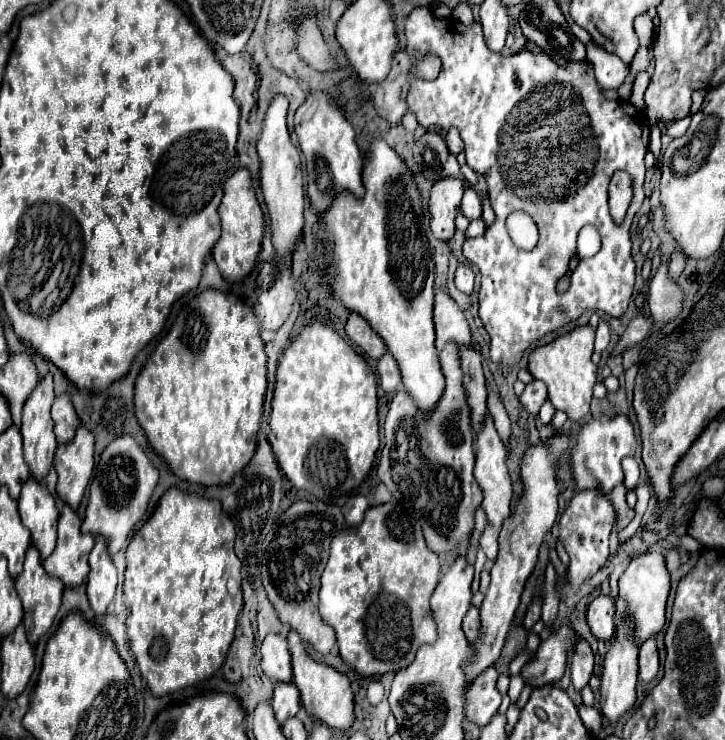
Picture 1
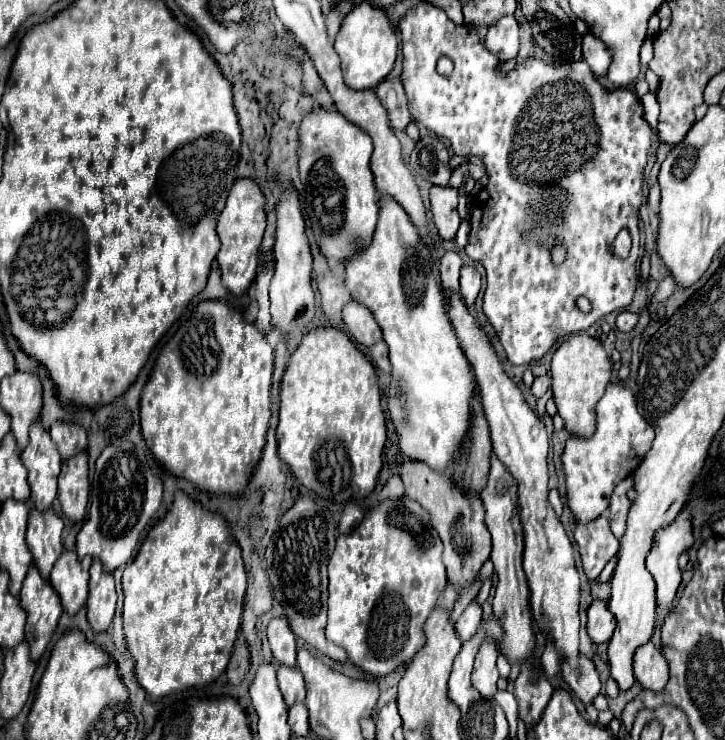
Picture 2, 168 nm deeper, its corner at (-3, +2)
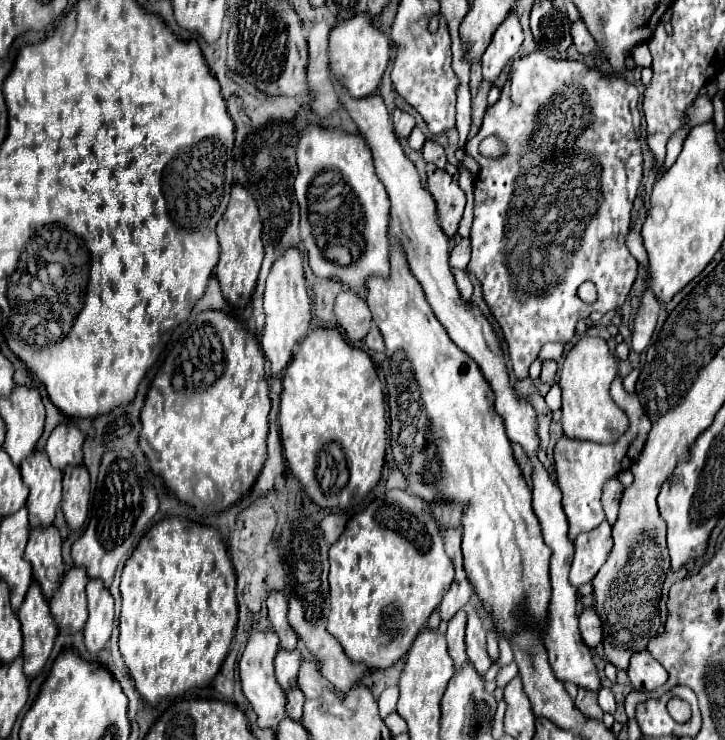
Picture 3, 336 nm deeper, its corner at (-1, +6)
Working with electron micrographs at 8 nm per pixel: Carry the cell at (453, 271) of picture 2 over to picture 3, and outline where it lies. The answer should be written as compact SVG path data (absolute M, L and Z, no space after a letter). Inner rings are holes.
M460 239L458 245L450 253L450 265L458 267L458 269L466 269L468 261L470 261L470 241L468 239Z

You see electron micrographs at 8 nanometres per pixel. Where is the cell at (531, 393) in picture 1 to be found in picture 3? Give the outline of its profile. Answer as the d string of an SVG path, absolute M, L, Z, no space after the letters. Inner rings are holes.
M546 361L546 363L542 365L540 381L542 381L542 383L552 383L552 381L554 381L554 377L556 377L556 369L558 369L556 361Z

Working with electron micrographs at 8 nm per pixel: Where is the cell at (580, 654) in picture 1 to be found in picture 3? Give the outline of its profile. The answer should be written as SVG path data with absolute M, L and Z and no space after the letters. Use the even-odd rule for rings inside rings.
M578 689L578 697L574 699L574 705L578 705L578 709L580 709L586 717L594 717L594 719L600 719L600 721L602 721L602 709L598 707L596 693L594 693L594 691Z

